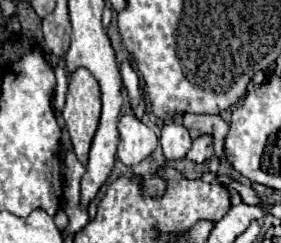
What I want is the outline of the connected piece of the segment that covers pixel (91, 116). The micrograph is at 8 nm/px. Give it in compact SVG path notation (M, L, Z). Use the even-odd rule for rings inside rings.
M68 89L66 93L66 107L62 111L62 117L66 121L66 129L80 163L88 161L90 143L98 129L102 105L90 105L96 99L98 89Z

